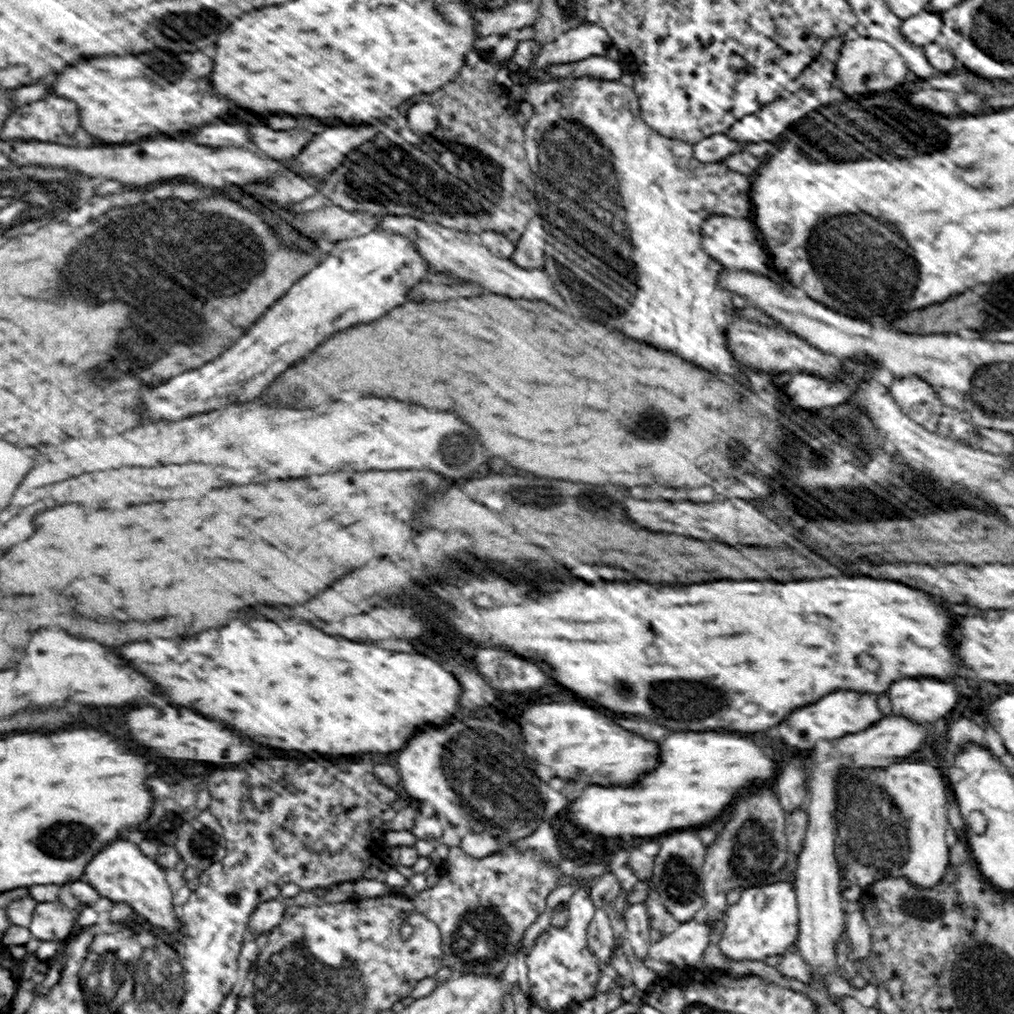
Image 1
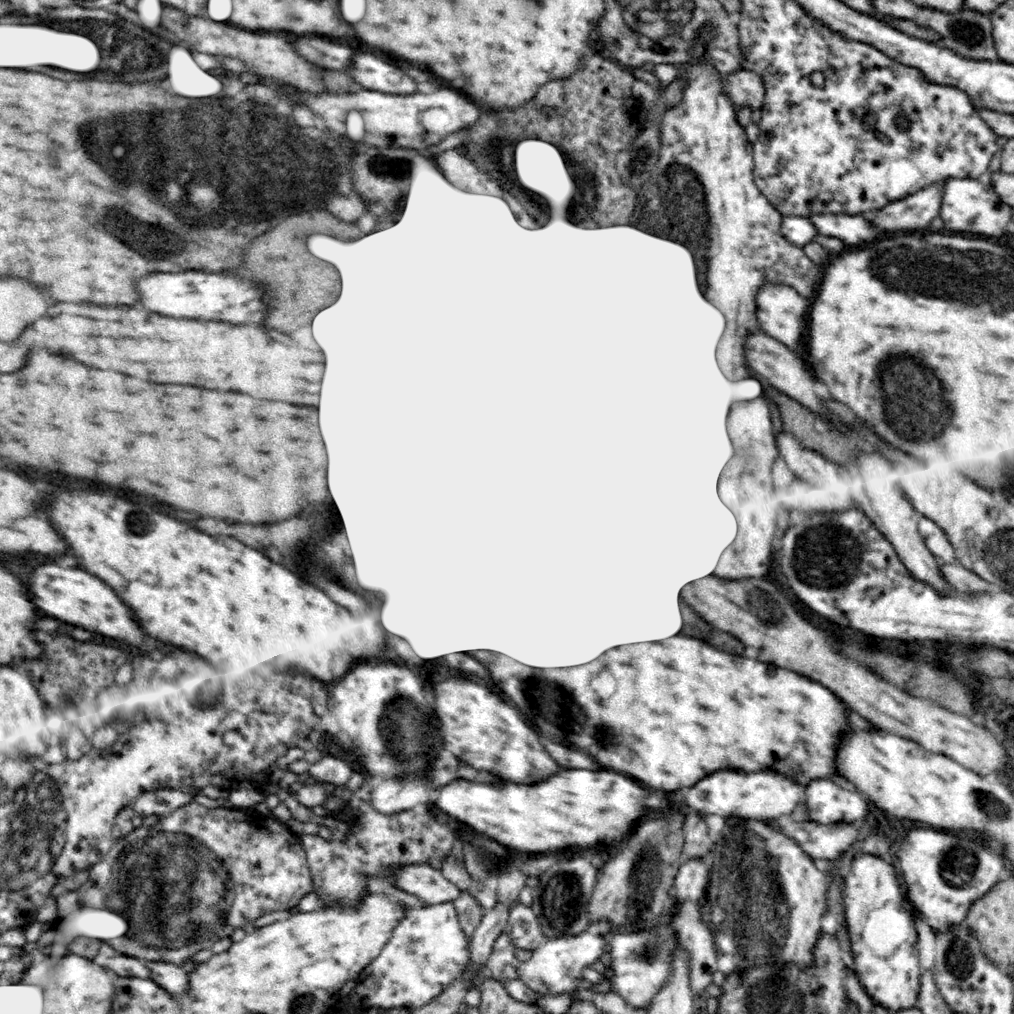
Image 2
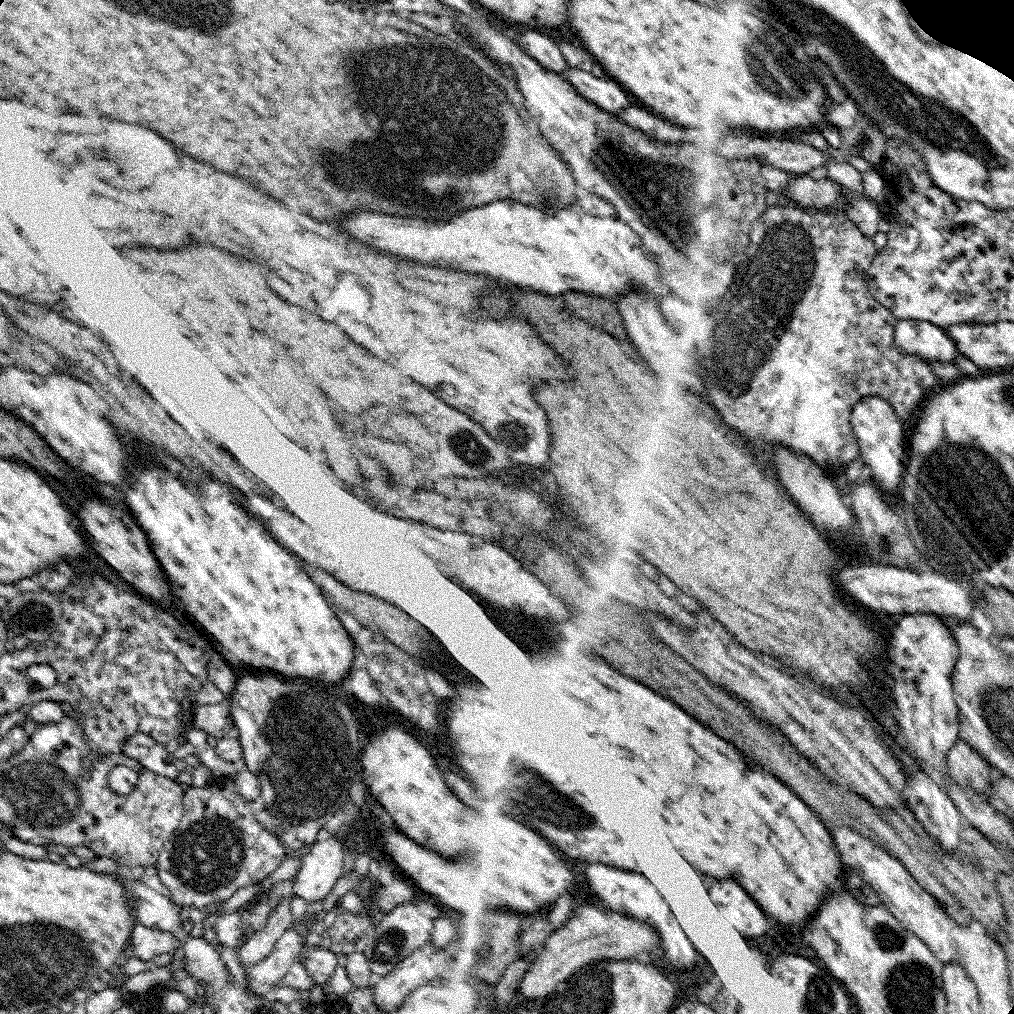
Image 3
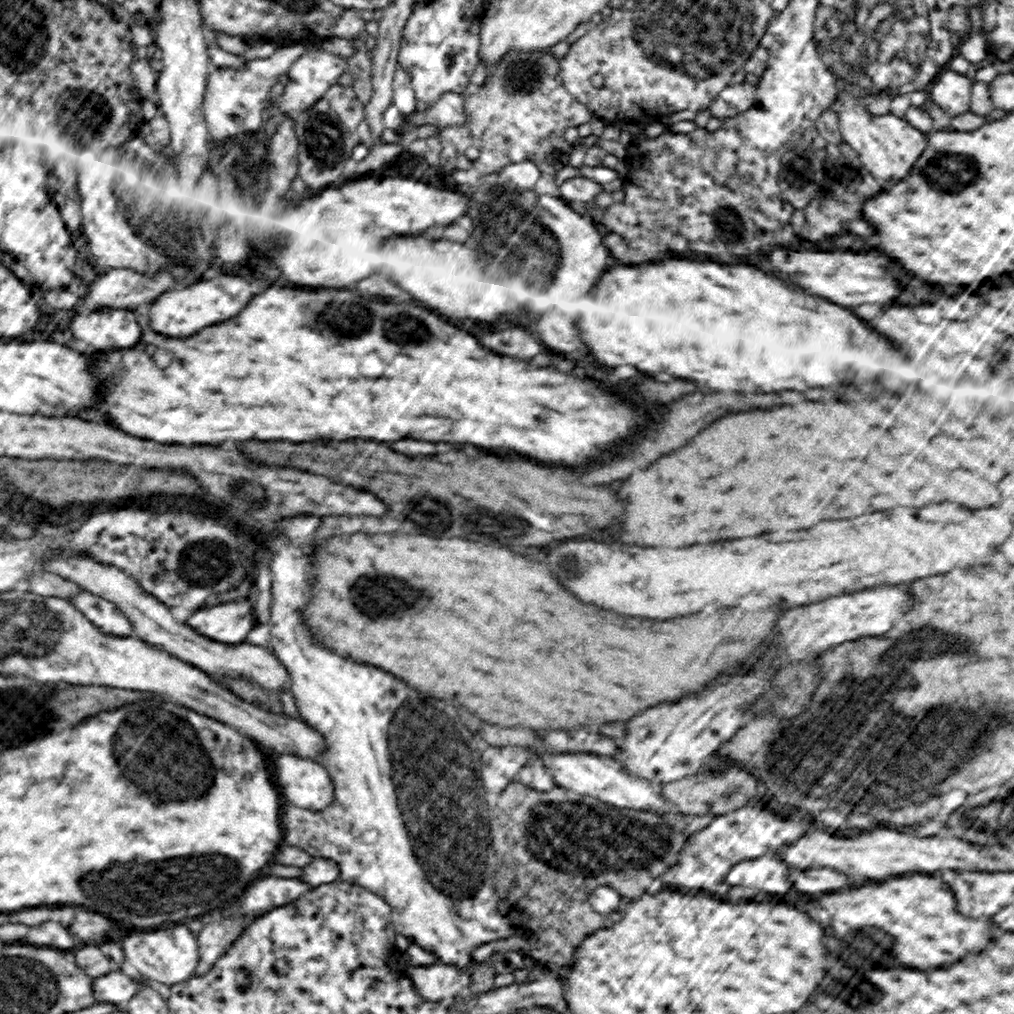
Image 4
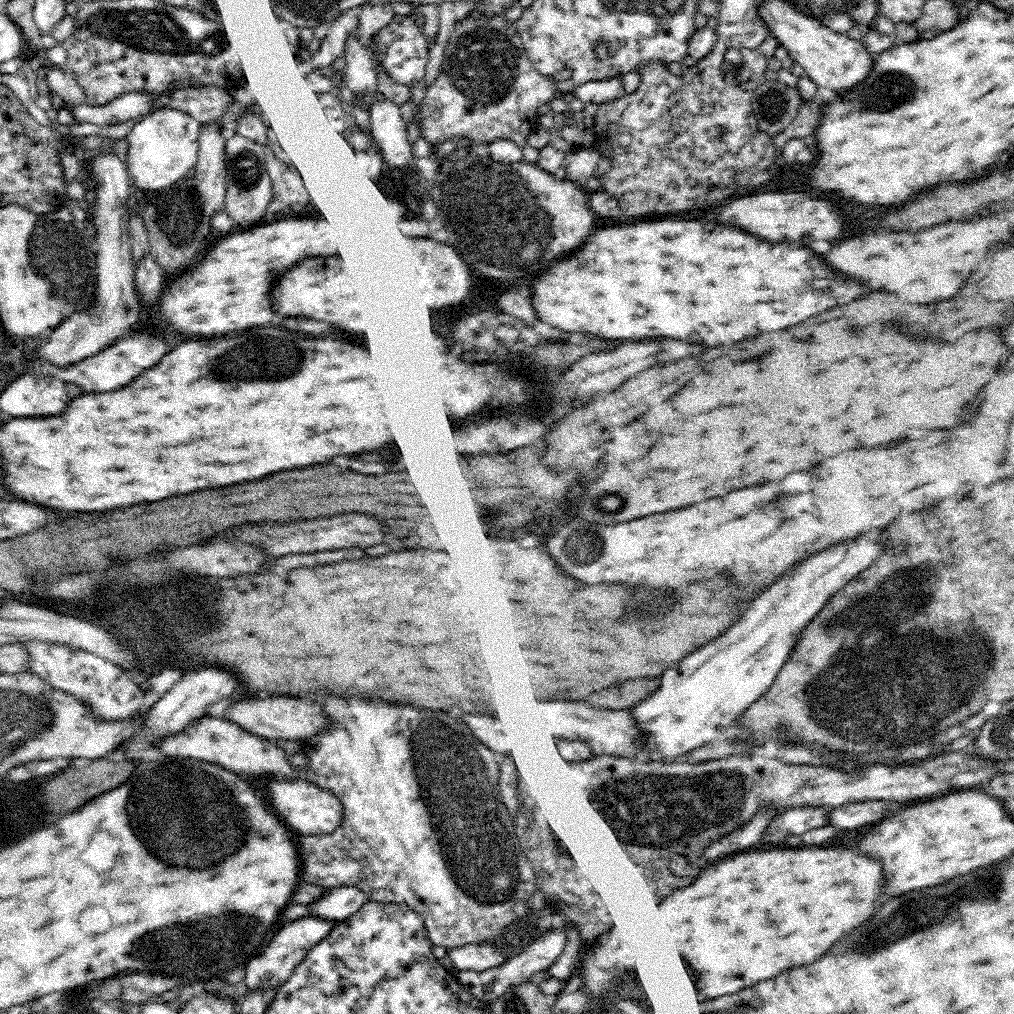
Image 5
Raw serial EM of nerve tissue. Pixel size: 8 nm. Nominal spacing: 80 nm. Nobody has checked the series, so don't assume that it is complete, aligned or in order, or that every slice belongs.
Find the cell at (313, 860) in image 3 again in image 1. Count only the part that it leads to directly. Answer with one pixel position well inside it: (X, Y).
(561, 971)

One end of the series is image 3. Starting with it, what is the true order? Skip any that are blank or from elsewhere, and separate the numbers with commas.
3, 5, 1, 4, 2

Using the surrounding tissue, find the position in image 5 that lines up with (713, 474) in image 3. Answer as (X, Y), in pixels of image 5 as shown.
(379, 664)

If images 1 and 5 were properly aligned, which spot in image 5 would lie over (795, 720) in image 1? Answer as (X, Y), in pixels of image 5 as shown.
(159, 360)

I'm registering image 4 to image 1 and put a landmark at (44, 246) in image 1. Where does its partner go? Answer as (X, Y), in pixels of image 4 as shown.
(980, 768)

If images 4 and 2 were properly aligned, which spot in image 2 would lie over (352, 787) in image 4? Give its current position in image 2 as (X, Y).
(746, 304)

